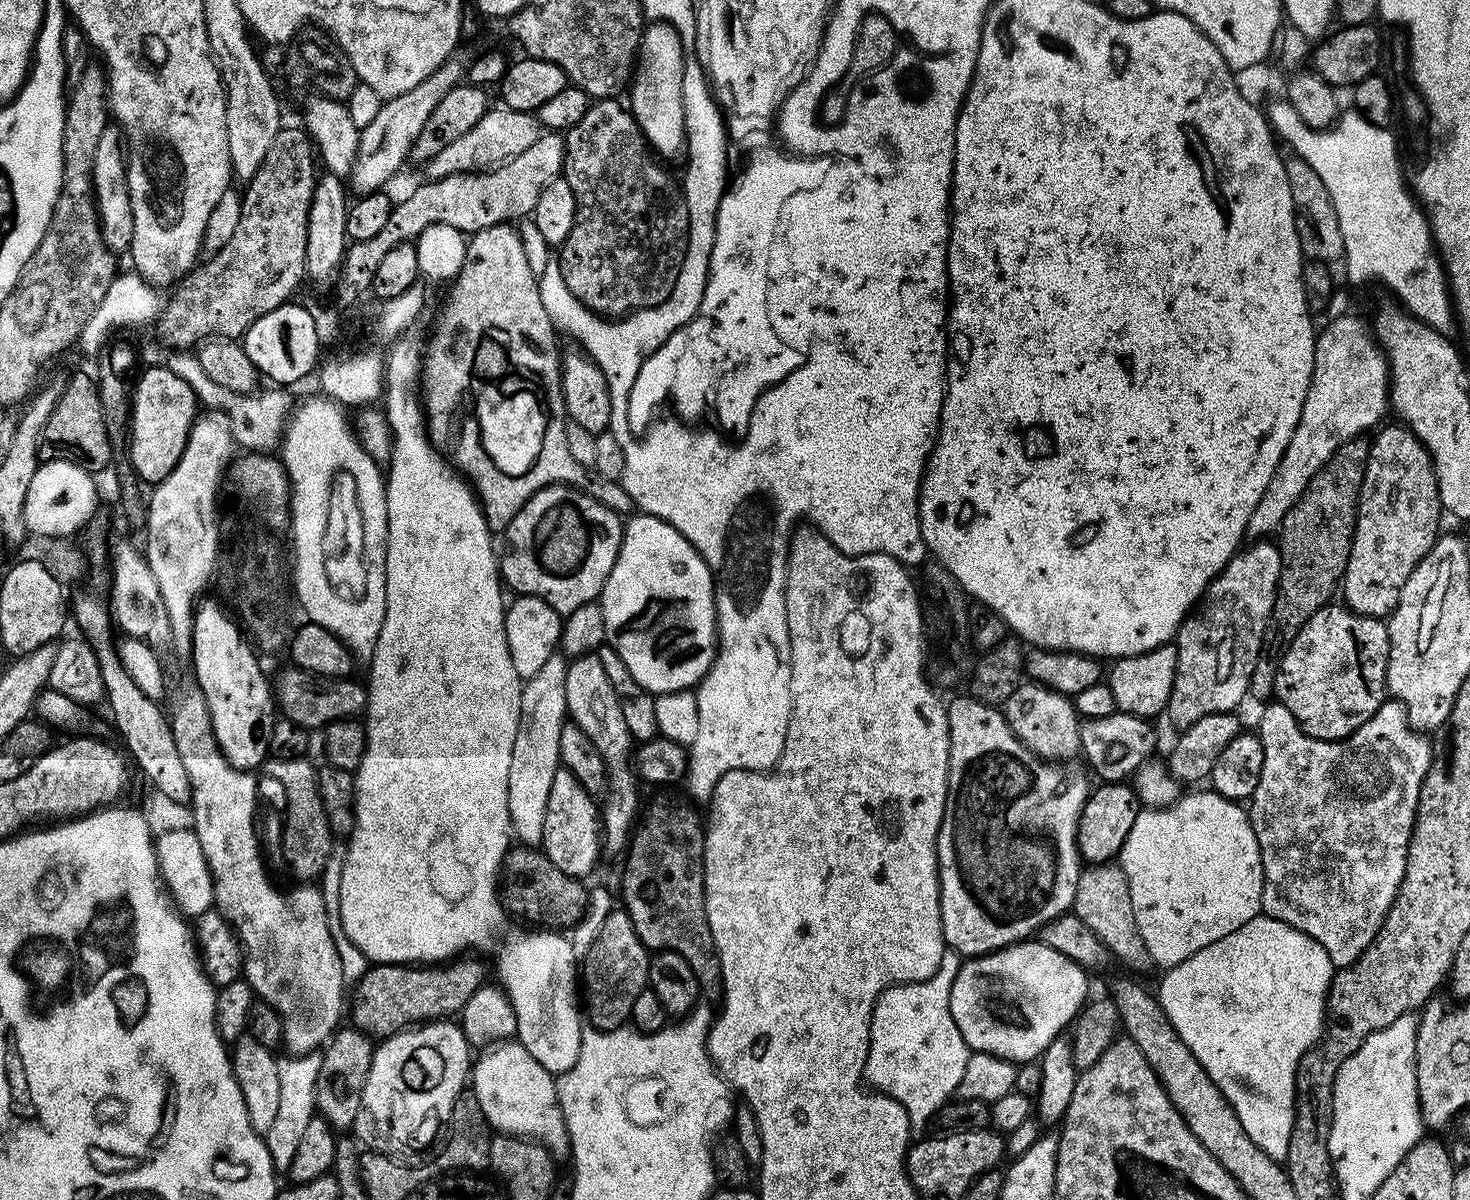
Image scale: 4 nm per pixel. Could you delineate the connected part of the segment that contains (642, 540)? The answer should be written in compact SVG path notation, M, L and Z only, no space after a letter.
M636 514L624 525L624 541L598 601L606 618L607 643L626 662L634 682L656 696L695 689L716 657L716 586L706 562L674 526L657 516Z

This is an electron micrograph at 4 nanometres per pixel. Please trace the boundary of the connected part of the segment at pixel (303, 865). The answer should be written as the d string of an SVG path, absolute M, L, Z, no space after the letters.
M301 757L289 760L269 758L262 765L262 772L276 780L277 786L284 791L284 804L288 807L288 813L284 816L284 860L292 867L293 874L300 882L316 882L321 879L334 841L333 830L328 825L326 810L318 794L317 771L317 765Z

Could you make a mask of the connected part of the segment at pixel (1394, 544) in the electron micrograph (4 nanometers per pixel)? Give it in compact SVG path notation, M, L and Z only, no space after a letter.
M1407 426L1399 427L1381 427L1364 462L1352 553L1342 581L1343 603L1363 616L1384 618L1396 609L1410 574L1414 574L1418 562L1426 558L1442 532L1432 455Z

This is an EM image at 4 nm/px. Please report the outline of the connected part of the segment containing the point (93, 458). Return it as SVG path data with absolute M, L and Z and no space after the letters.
M80 372L77 376L66 380L58 406L54 408L54 414L50 414L50 422L46 422L46 430L42 430L41 461L74 462L87 472L99 474L108 463L109 465L113 463L112 455L114 455L114 449L102 414L100 391L91 375L88 377L86 373Z

